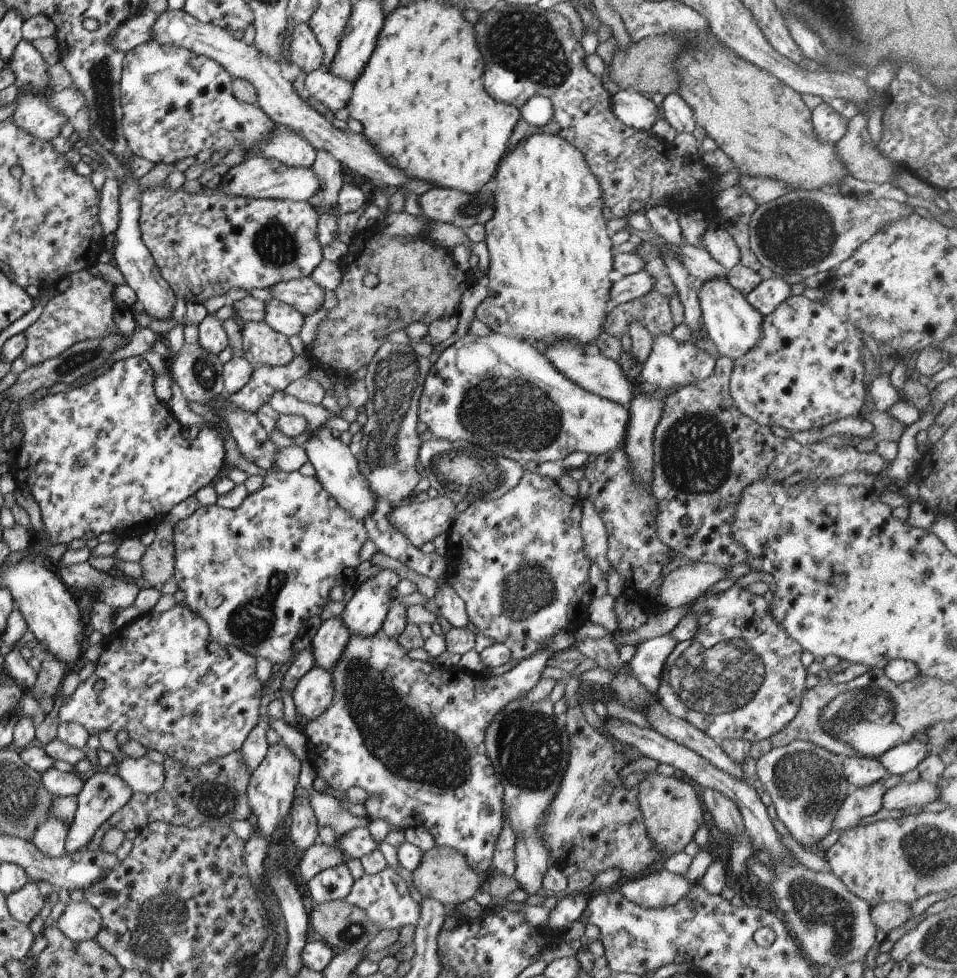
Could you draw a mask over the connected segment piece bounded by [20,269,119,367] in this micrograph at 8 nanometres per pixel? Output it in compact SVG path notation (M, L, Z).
M87 269L72 273L67 278L69 287L47 300L39 318L22 332L26 346L20 357L29 367L59 357L61 352L77 342L105 338L119 332L113 322L113 312L117 308L112 300L114 284L101 276L91 275Z

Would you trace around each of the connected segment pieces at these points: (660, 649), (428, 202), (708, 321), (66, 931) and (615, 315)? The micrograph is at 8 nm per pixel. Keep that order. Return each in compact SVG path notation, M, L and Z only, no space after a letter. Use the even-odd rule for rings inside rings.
M667 635L645 640L637 645L635 656L626 664L632 676L651 694L653 701L657 700L657 688L665 660L676 644L673 636Z
M487 186L477 190L474 194L463 193L456 189L431 188L424 194L418 196L421 214L431 222L445 223L453 227L465 230L474 224L487 223L494 214L494 195Z
M711 278L711 280L705 280L699 287L696 297L701 321L718 355L735 361L744 356L745 352L751 350L753 346L757 347L763 321L761 314L752 308L737 290L727 284L726 278Z
M86 901L70 902L55 922L55 927L68 940L82 942L94 937L100 930L100 915Z
M654 289L645 292L640 298L610 307L603 331L619 339L627 332L631 322L641 322L651 338L670 334L676 326L671 320L668 299Z

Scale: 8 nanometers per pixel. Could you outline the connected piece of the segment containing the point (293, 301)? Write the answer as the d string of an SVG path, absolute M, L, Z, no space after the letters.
M311 277L290 279L270 287L272 296L297 310L304 318L320 310L324 300L324 290Z

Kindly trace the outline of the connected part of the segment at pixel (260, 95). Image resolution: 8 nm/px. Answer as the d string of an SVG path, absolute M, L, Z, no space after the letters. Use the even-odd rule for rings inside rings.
M167 9L151 26L152 41L161 45L172 45L192 51L195 55L202 55L217 62L233 79L249 82L256 91L256 106L273 122L283 124L296 131L302 138L309 141L319 150L328 151L349 172L361 176L363 180L381 182L385 187L401 187L410 178L399 168L393 167L385 157L368 145L368 139L362 133L355 134L349 130L341 131L335 128L332 122L325 120L322 114L304 101L304 94L297 96L295 90L279 70L277 61L270 60L266 55L259 53L252 44L245 44L237 40L225 29L218 28L210 23L195 21L195 18L186 14L182 9Z

